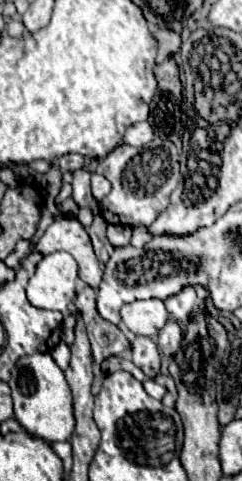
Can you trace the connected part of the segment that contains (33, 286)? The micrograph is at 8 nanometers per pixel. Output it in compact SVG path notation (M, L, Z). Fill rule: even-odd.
M65 251L45 255L27 285L27 299L39 309L67 313L75 299L77 263Z

